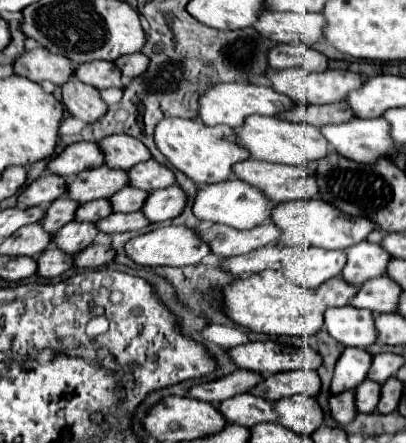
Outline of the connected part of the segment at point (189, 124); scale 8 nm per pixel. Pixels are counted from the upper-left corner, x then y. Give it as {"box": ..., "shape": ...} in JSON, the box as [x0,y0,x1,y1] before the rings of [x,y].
{"box":[154,117,250,185],"shape":[[[170,117],[162,119],[156,127],[154,141],[158,149],[168,157],[168,161],[186,173],[196,185],[212,185],[212,183],[222,183],[234,177],[232,165],[246,161],[250,153],[238,145],[236,141],[236,131],[228,125],[204,125],[200,119],[180,119],[180,117]]]}

